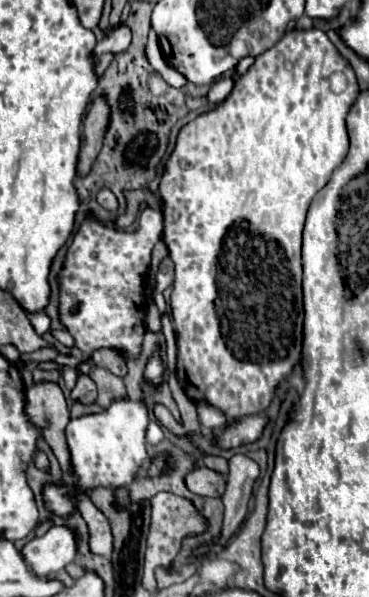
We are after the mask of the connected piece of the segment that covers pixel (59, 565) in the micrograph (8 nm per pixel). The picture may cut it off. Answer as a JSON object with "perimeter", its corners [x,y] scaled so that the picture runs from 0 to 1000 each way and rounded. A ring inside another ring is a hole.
{"perimeter":[[[146,881],[60,921],[70,945],[114,968],[179,951],[211,928],[211,894],[184,881]]]}

